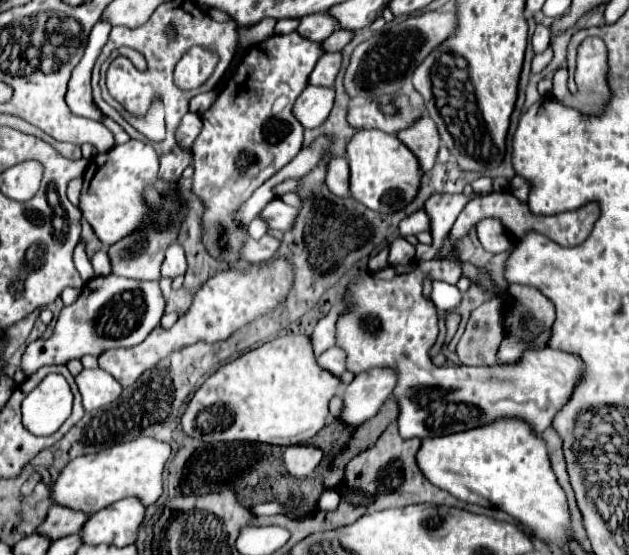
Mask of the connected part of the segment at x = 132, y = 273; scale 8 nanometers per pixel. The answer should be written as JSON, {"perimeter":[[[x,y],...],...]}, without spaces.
{"perimeter":[[[173,222],[169,230],[137,230],[137,234],[129,234],[129,238],[121,238],[121,242],[109,246],[107,254],[111,260],[111,272],[131,280],[157,280],[161,262],[165,258],[165,250],[169,244],[177,240],[179,226],[181,222]]]}

